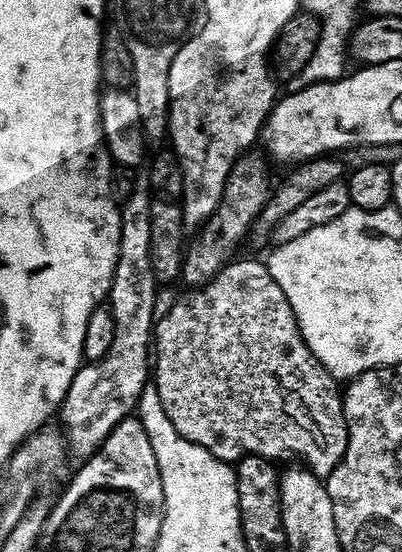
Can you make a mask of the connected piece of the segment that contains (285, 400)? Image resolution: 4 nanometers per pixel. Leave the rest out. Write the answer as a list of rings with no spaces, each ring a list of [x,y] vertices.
[[[234,259],[228,265],[222,267],[219,275],[211,279],[207,284],[189,291],[186,297],[181,297],[169,310],[162,312],[155,321],[155,384],[157,394],[161,400],[163,411],[167,419],[191,443],[199,443],[211,455],[218,457],[220,461],[236,463],[248,453],[278,459],[277,457],[298,457],[300,464],[317,477],[322,479],[331,475],[335,467],[343,459],[347,451],[347,423],[345,422],[345,406],[343,393],[335,378],[325,370],[315,359],[315,355],[307,347],[303,335],[297,326],[295,315],[291,311],[291,303],[287,303],[287,295],[283,295],[283,287],[275,283],[268,264],[261,261],[241,261]]]

